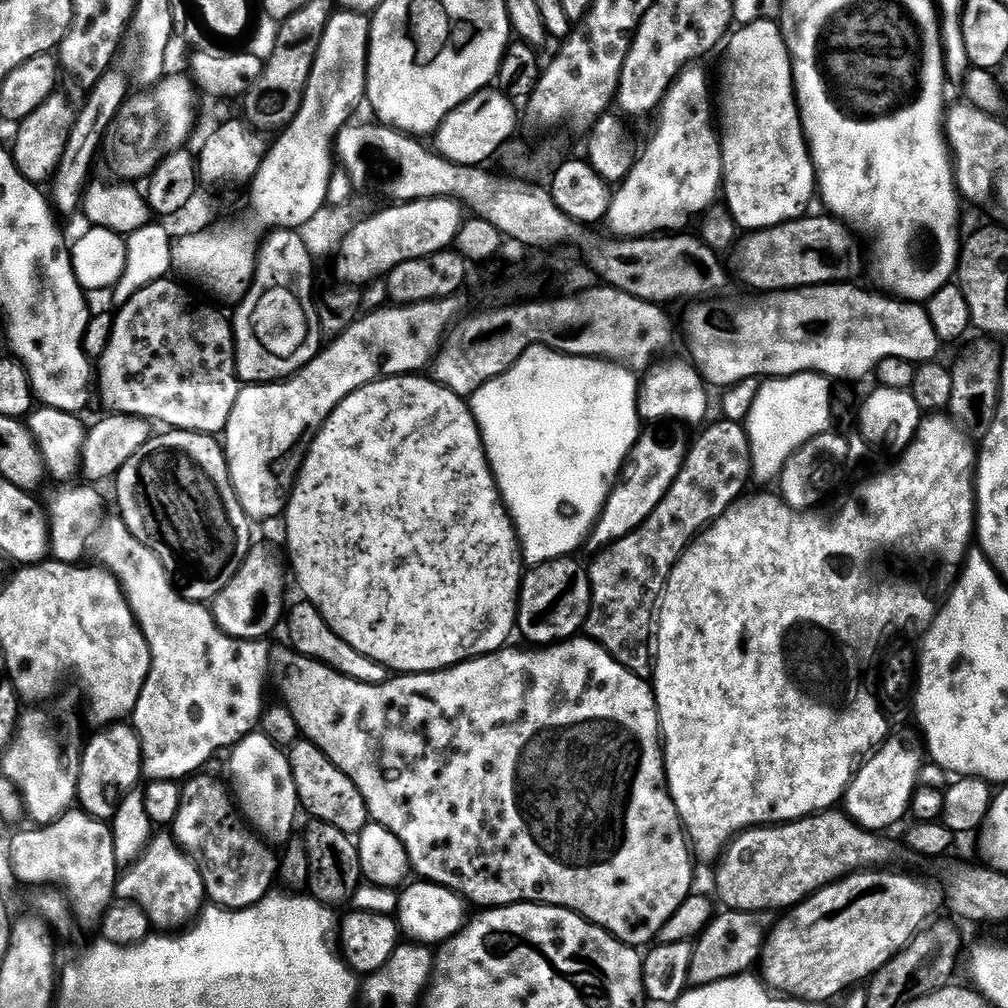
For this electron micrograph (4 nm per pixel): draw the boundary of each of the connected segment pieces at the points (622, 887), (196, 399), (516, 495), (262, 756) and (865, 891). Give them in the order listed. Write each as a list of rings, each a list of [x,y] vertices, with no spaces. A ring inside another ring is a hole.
[[[587,638],[562,640],[559,644],[544,646],[539,650],[528,650],[532,652],[519,652],[518,649],[512,647],[505,646],[498,652],[491,652],[485,656],[475,656],[473,660],[467,660],[452,668],[443,668],[437,672],[396,674],[381,684],[367,684],[366,682],[358,682],[354,678],[346,678],[342,673],[335,672],[333,668],[322,662],[311,660],[299,654],[292,654],[292,657],[284,664],[284,696],[282,696],[282,702],[287,705],[294,722],[298,722],[301,737],[309,740],[314,746],[318,746],[318,750],[322,750],[322,754],[326,754],[326,758],[330,758],[330,762],[334,762],[334,766],[338,766],[338,770],[342,770],[342,774],[346,774],[346,778],[350,778],[350,782],[354,782],[354,786],[358,786],[358,794],[362,794],[362,798],[366,802],[369,817],[375,823],[386,826],[386,830],[390,830],[390,834],[394,834],[394,838],[398,838],[398,842],[402,842],[402,846],[406,846],[411,871],[415,875],[417,872],[420,875],[417,877],[421,881],[429,884],[441,884],[451,892],[463,896],[469,905],[475,906],[477,904],[477,909],[480,910],[505,908],[508,904],[549,904],[555,908],[565,908],[571,912],[576,912],[588,923],[605,928],[615,940],[620,940],[624,944],[631,944],[637,950],[643,949],[643,944],[649,943],[648,945],[651,945],[659,937],[662,926],[666,926],[666,922],[670,922],[674,910],[678,910],[678,906],[682,906],[682,902],[686,902],[686,898],[693,895],[692,879],[696,876],[695,870],[692,869],[692,864],[694,865],[692,845],[687,832],[684,830],[682,818],[674,806],[674,798],[668,792],[668,776],[664,772],[664,746],[660,734],[660,715],[658,714],[653,685],[648,680],[638,678],[638,674],[626,670],[626,666],[622,666],[605,648]]]
[[[165,278],[162,280],[155,281],[150,285],[146,285],[146,287],[138,290],[136,294],[125,305],[122,305],[118,308],[118,311],[115,313],[114,321],[112,323],[112,337],[110,338],[110,342],[106,346],[106,350],[102,353],[101,356],[98,357],[98,378],[99,378],[99,387],[100,384],[102,386],[102,396],[104,398],[105,404],[108,406],[107,411],[112,414],[119,414],[122,416],[140,416],[143,420],[149,422],[157,422],[156,420],[161,420],[164,423],[164,426],[167,426],[172,430],[179,430],[182,432],[201,432],[202,434],[206,434],[207,436],[216,436],[217,434],[223,433],[224,427],[226,426],[226,422],[230,422],[230,410],[234,410],[234,402],[238,402],[238,394],[241,390],[240,379],[238,378],[238,374],[236,373],[236,330],[231,319],[228,320],[223,316],[222,313],[219,312],[216,308],[211,308],[208,304],[199,304],[198,301],[195,300],[194,297],[191,296],[190,293],[187,292],[186,289],[183,288],[182,285],[179,284],[181,281],[179,279],[172,280],[173,278]]]
[[[536,344],[530,350],[526,350],[526,354],[522,354],[522,358],[518,358],[518,362],[514,362],[514,366],[510,366],[510,370],[506,370],[506,374],[486,382],[486,386],[479,388],[470,397],[470,407],[476,419],[476,425],[480,428],[480,437],[484,440],[488,465],[492,467],[492,477],[496,479],[500,497],[504,499],[504,504],[508,507],[508,514],[512,518],[512,525],[516,528],[516,538],[520,541],[520,554],[523,563],[535,566],[551,560],[571,557],[575,553],[572,551],[579,544],[581,547],[587,541],[593,524],[604,508],[604,501],[612,493],[623,469],[624,461],[631,457],[632,447],[636,445],[636,439],[639,438],[642,431],[637,373],[623,368],[620,364],[609,364],[606,360],[592,360],[588,356],[567,356],[552,348]]]
[[[257,730],[242,737],[231,749],[230,755],[230,791],[245,821],[265,841],[276,846],[287,843],[295,833],[296,816],[300,814],[297,787],[287,753],[279,744]]]
[[[861,870],[854,872],[852,875],[844,877],[844,879],[835,880],[830,886],[818,890],[808,899],[797,904],[796,907],[787,909],[787,912],[783,915],[785,917],[782,920],[777,919],[775,921],[774,927],[768,932],[767,939],[764,941],[763,953],[758,961],[759,967],[764,967],[764,972],[762,971],[764,983],[777,993],[791,996],[798,1000],[808,1000],[814,1006],[820,1006],[823,1000],[832,1000],[836,995],[839,997],[841,994],[847,993],[853,986],[867,981],[878,970],[882,970],[882,966],[886,966],[886,962],[890,962],[890,958],[894,958],[901,950],[907,948],[910,941],[933,919],[931,916],[939,910],[940,904],[942,908],[942,892],[941,889],[939,892],[934,885],[923,884],[922,881],[915,880],[912,876],[903,876],[900,872],[884,871],[888,870]]]

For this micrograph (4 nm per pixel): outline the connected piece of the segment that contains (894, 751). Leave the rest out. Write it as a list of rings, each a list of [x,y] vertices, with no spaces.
[[[889,738],[857,767],[846,793],[846,812],[855,824],[880,834],[883,828],[892,828],[903,816],[909,815],[922,765],[922,752],[917,748]]]

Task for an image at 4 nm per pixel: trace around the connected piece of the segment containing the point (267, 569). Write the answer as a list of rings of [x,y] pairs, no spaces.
[[[260,542],[253,543],[252,549],[246,554],[246,562],[226,582],[226,586],[216,597],[210,601],[212,616],[216,619],[216,625],[226,634],[230,634],[239,640],[264,640],[276,628],[276,623],[281,623],[282,617],[286,612],[286,603],[284,604],[284,572],[280,569],[280,564],[275,556],[268,550],[267,546]]]

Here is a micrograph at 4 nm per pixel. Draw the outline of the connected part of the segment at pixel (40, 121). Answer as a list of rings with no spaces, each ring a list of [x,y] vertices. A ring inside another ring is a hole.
[[[71,81],[65,86],[64,92],[63,88],[52,92],[50,98],[17,127],[19,130],[14,146],[12,145],[12,153],[19,172],[32,184],[43,185],[55,175],[61,156],[65,152],[66,142],[69,141],[70,130],[76,121],[79,106],[85,101],[85,89],[77,81]]]

